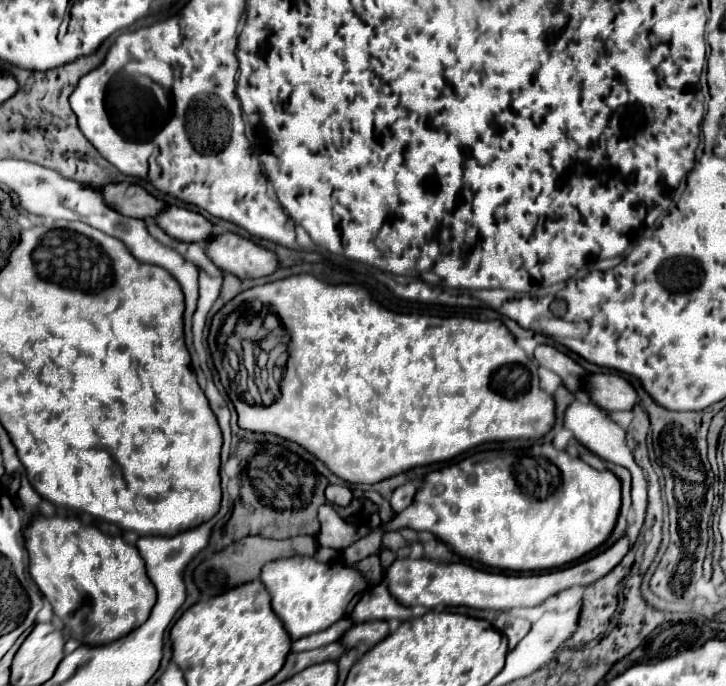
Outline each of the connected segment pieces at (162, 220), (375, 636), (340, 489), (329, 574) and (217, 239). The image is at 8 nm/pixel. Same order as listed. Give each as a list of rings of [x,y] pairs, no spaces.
[[[167,206],[155,216],[155,224],[171,238],[181,240],[181,242],[205,242],[213,230],[211,222],[207,222],[201,214],[177,208],[177,206]]]
[[[363,622],[363,624],[355,624],[355,628],[351,628],[341,638],[341,642],[347,648],[357,648],[359,644],[373,648],[375,644],[385,640],[389,634],[391,634],[391,630],[389,630],[387,622]]]
[[[327,486],[325,498],[329,504],[335,506],[347,506],[351,502],[351,490],[345,486]]]
[[[291,556],[271,560],[263,566],[259,580],[271,594],[271,606],[283,620],[293,640],[321,632],[351,614],[357,598],[369,588],[369,580],[343,562],[317,562],[311,556]]]
[[[231,232],[211,236],[211,240],[207,240],[205,254],[217,268],[243,280],[269,276],[277,268],[273,252]]]

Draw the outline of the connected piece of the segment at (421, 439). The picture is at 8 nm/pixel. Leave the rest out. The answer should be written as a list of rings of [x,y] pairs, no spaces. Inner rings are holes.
[[[299,274],[289,276],[283,280],[267,282],[263,286],[253,286],[237,296],[243,296],[241,300],[255,298],[261,302],[269,302],[273,310],[279,314],[285,328],[291,332],[291,344],[289,344],[289,360],[285,368],[285,376],[281,380],[281,394],[279,398],[269,406],[255,406],[247,404],[247,400],[255,394],[249,394],[249,390],[239,390],[239,370],[219,370],[221,372],[221,384],[227,390],[227,396],[233,400],[235,410],[239,414],[239,426],[255,432],[273,432],[287,440],[293,440],[301,444],[305,450],[313,452],[319,460],[323,460],[331,472],[341,476],[347,482],[361,482],[361,484],[375,484],[385,478],[391,478],[399,472],[411,470],[415,466],[427,466],[435,462],[447,462],[455,456],[461,456],[463,452],[485,444],[485,442],[505,442],[505,440],[537,440],[543,438],[551,428],[555,426],[555,398],[545,392],[539,386],[539,374],[533,360],[527,356],[527,352],[517,346],[513,334],[505,328],[501,320],[471,320],[467,317],[439,317],[421,313],[399,313],[383,308],[377,300],[371,298],[371,294],[357,284],[331,284],[323,282],[319,278],[313,278],[311,274]]]

